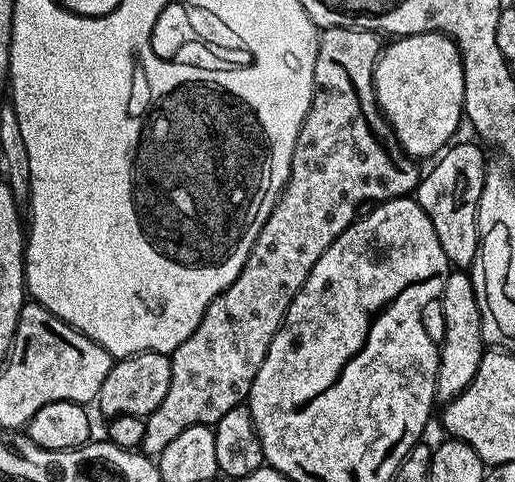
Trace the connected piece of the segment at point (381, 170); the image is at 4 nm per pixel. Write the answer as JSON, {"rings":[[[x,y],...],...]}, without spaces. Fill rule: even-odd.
{"rings":[[[369,29],[321,30],[318,38],[316,71],[314,72],[314,98],[310,104],[308,115],[300,127],[300,135],[296,139],[290,178],[287,179],[286,186],[282,188],[273,211],[268,215],[268,219],[264,223],[264,227],[260,231],[260,235],[256,239],[256,243],[252,247],[240,275],[236,275],[234,282],[219,297],[212,299],[208,311],[204,311],[204,319],[200,319],[200,327],[196,327],[196,331],[192,331],[192,335],[188,335],[188,339],[184,339],[184,343],[180,343],[177,351],[169,354],[172,379],[168,383],[168,395],[164,395],[164,403],[160,403],[160,407],[156,407],[156,411],[152,411],[150,416],[146,418],[141,452],[147,455],[160,454],[164,451],[164,447],[168,447],[168,443],[172,443],[172,439],[176,439],[176,435],[182,434],[188,427],[193,425],[209,425],[213,427],[218,424],[220,419],[224,419],[224,415],[228,415],[228,411],[232,411],[238,405],[243,404],[249,398],[252,379],[256,379],[256,371],[260,371],[260,363],[264,363],[264,355],[268,355],[268,347],[272,343],[276,331],[282,325],[288,307],[294,301],[294,296],[304,287],[304,283],[308,279],[312,267],[316,267],[320,255],[324,255],[324,251],[330,244],[354,222],[360,203],[362,201],[373,201],[375,203],[390,201],[394,197],[404,197],[413,194],[417,190],[420,180],[420,172],[418,173],[417,167],[414,166],[417,164],[411,158],[405,156],[401,149],[394,147],[390,150],[386,146],[385,139],[382,138],[384,135],[387,136],[388,125],[379,110],[378,102],[374,99],[374,64],[377,63],[380,52],[378,41],[380,41],[379,34],[372,33]]]}

